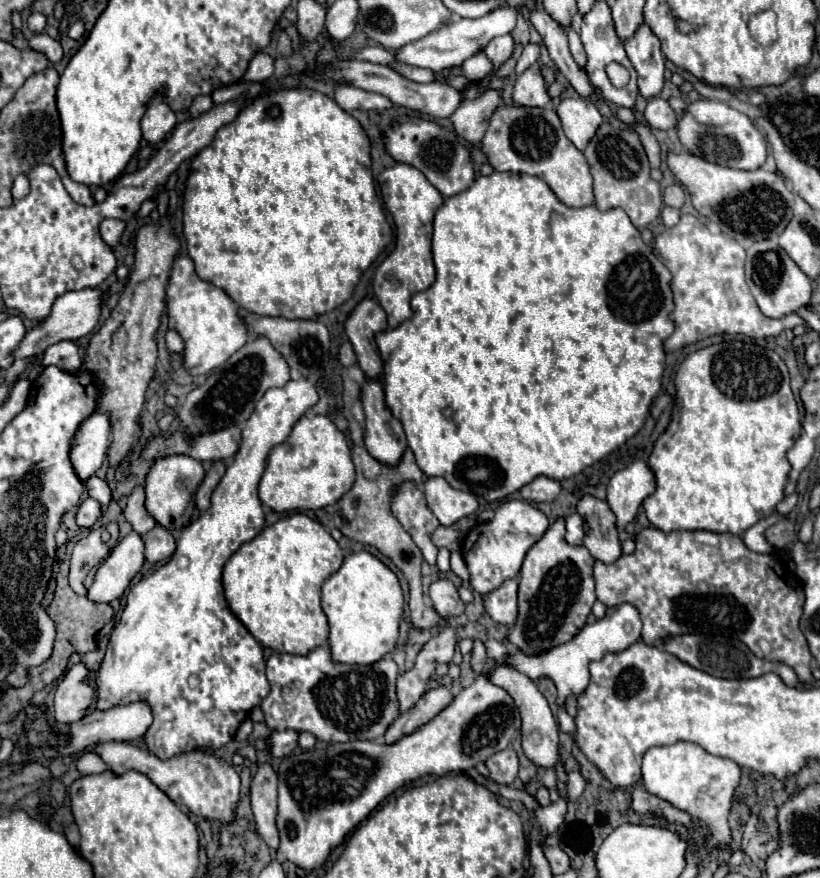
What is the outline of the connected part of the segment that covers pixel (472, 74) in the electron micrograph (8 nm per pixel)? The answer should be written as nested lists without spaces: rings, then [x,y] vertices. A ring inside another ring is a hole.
[[[478,52],[474,56],[470,56],[468,60],[464,60],[462,66],[458,68],[452,68],[450,74],[452,76],[464,76],[472,82],[480,82],[482,78],[486,78],[490,72],[492,72],[492,62],[488,60],[488,56],[484,56],[484,52]]]

